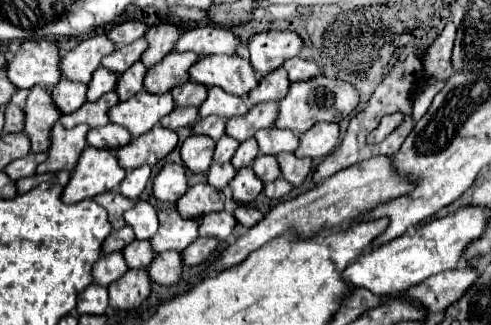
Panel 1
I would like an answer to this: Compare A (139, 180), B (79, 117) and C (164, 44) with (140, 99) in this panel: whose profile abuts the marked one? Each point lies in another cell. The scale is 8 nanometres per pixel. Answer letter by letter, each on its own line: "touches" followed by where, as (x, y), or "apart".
A: apart
B: touches (108, 111)
C: apart

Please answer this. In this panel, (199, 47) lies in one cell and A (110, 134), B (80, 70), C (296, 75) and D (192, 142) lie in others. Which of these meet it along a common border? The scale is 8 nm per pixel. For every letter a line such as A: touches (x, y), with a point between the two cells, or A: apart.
A: apart
B: apart
C: apart
D: apart

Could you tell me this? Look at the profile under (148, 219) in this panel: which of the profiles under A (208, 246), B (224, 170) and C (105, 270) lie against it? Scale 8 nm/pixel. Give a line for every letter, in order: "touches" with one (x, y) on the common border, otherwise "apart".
A: apart
B: apart
C: apart

